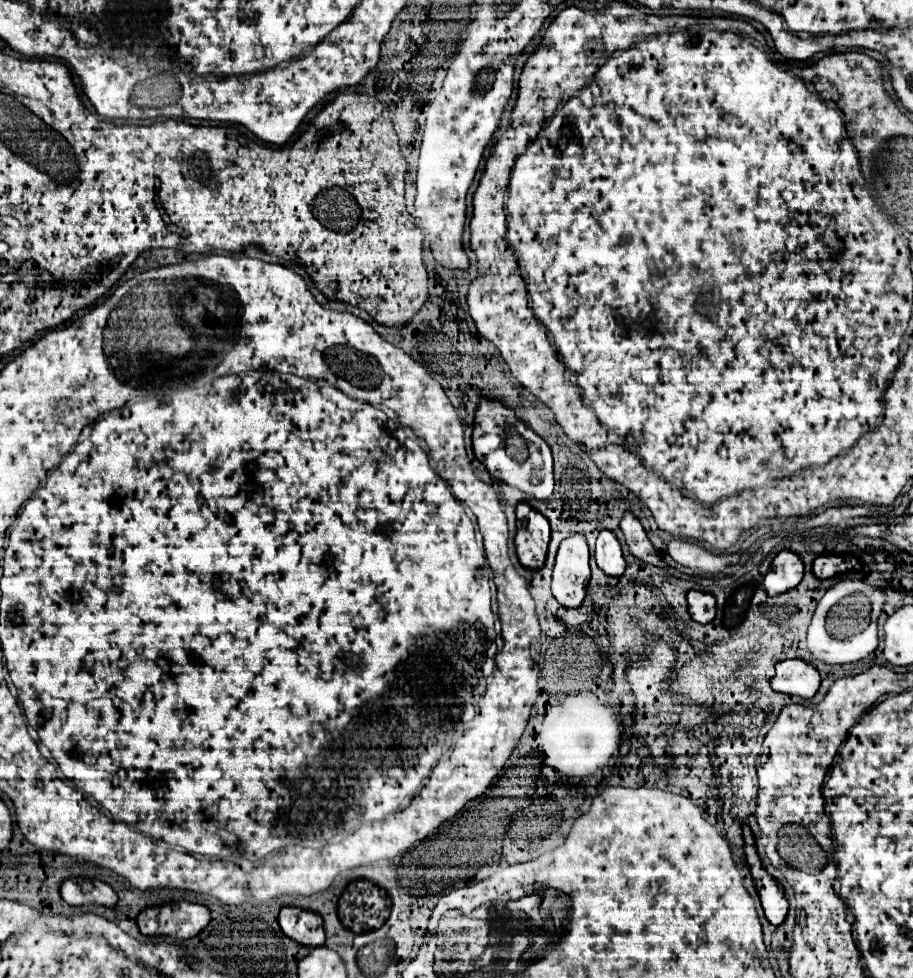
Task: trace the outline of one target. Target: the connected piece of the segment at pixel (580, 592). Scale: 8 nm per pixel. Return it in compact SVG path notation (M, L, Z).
M574 534L560 542L552 576L552 594L562 606L578 608L582 604L590 580L588 560L588 544L582 534Z

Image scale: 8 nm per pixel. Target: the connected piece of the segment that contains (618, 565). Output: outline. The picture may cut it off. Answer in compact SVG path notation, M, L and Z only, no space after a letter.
M602 530L596 540L596 562L608 576L622 576L626 562L622 548L612 530Z

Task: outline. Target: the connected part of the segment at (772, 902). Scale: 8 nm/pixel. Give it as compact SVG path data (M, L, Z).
M744 824L744 842L746 842L744 852L746 852L748 864L750 864L750 872L752 872L752 878L756 882L756 888L758 888L766 918L768 918L768 922L772 926L780 926L786 920L786 916L788 916L788 900L784 898L784 888L782 888L782 884L778 884L764 870L764 866L760 862L760 856L756 852L754 834L752 834L752 830L746 824Z

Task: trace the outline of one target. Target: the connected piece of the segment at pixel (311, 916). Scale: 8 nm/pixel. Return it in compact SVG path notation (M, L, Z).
M284 906L278 916L278 924L284 930L284 934L298 944L304 946L322 946L324 944L324 920L320 914L296 908L296 906Z

